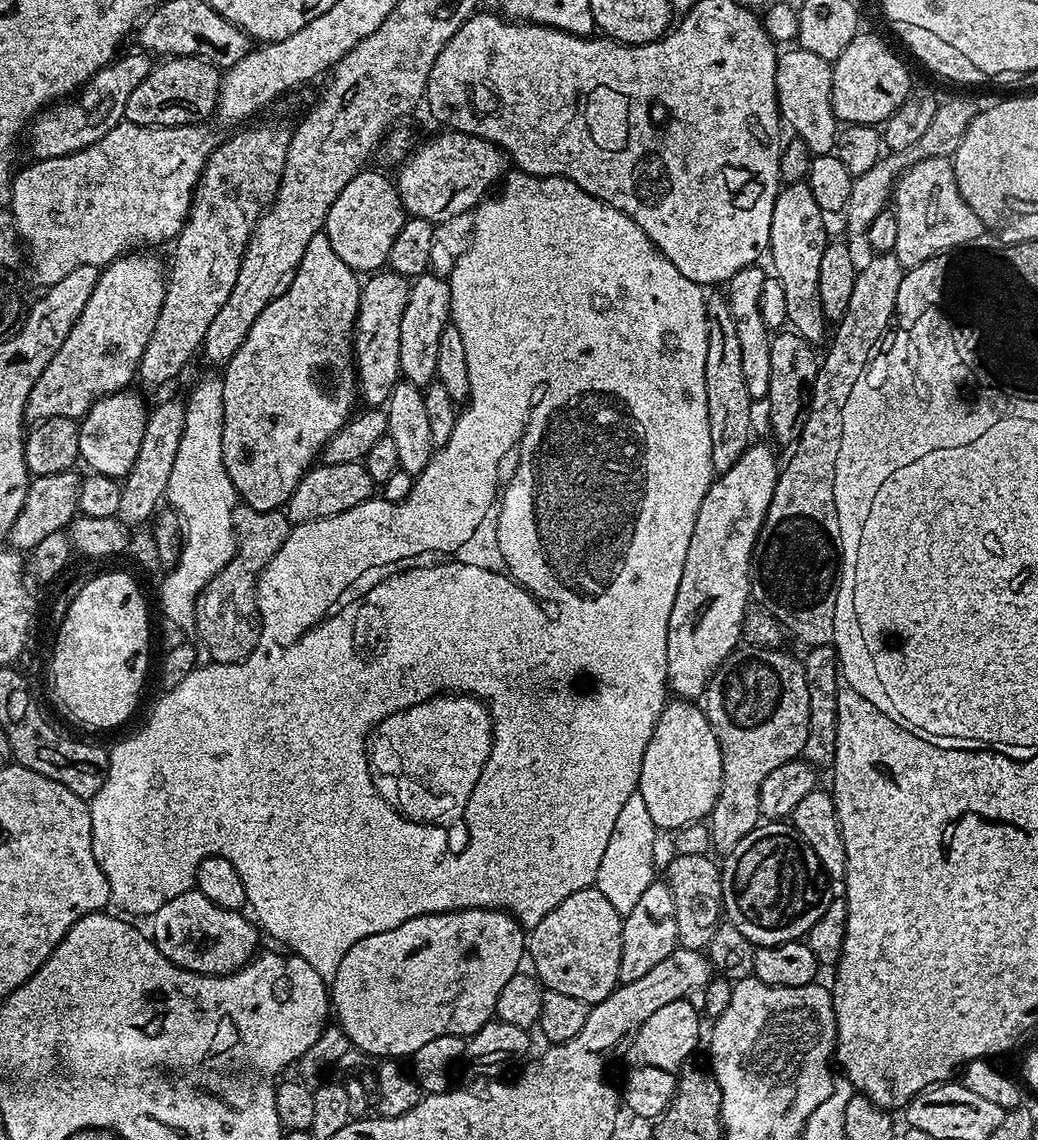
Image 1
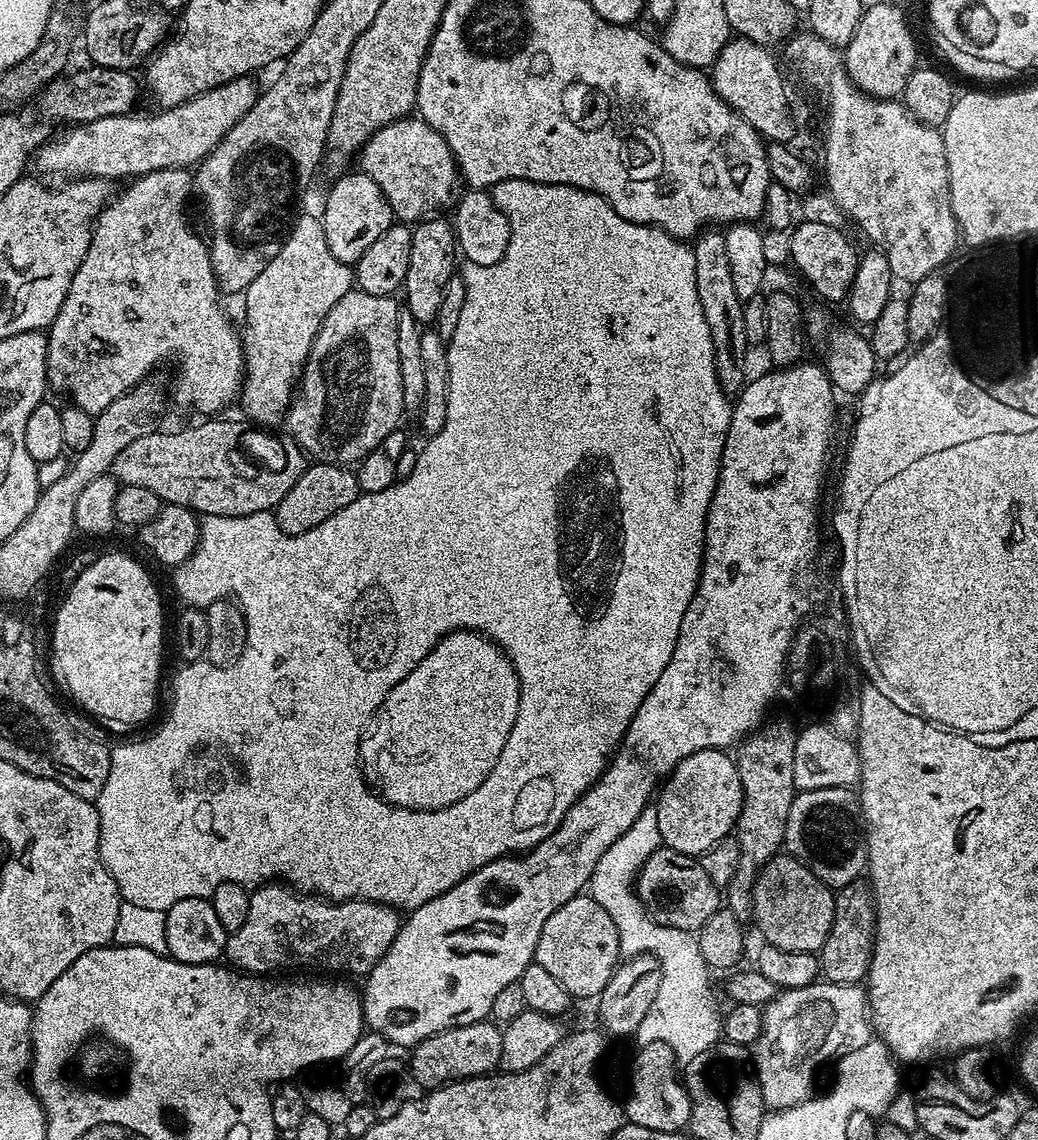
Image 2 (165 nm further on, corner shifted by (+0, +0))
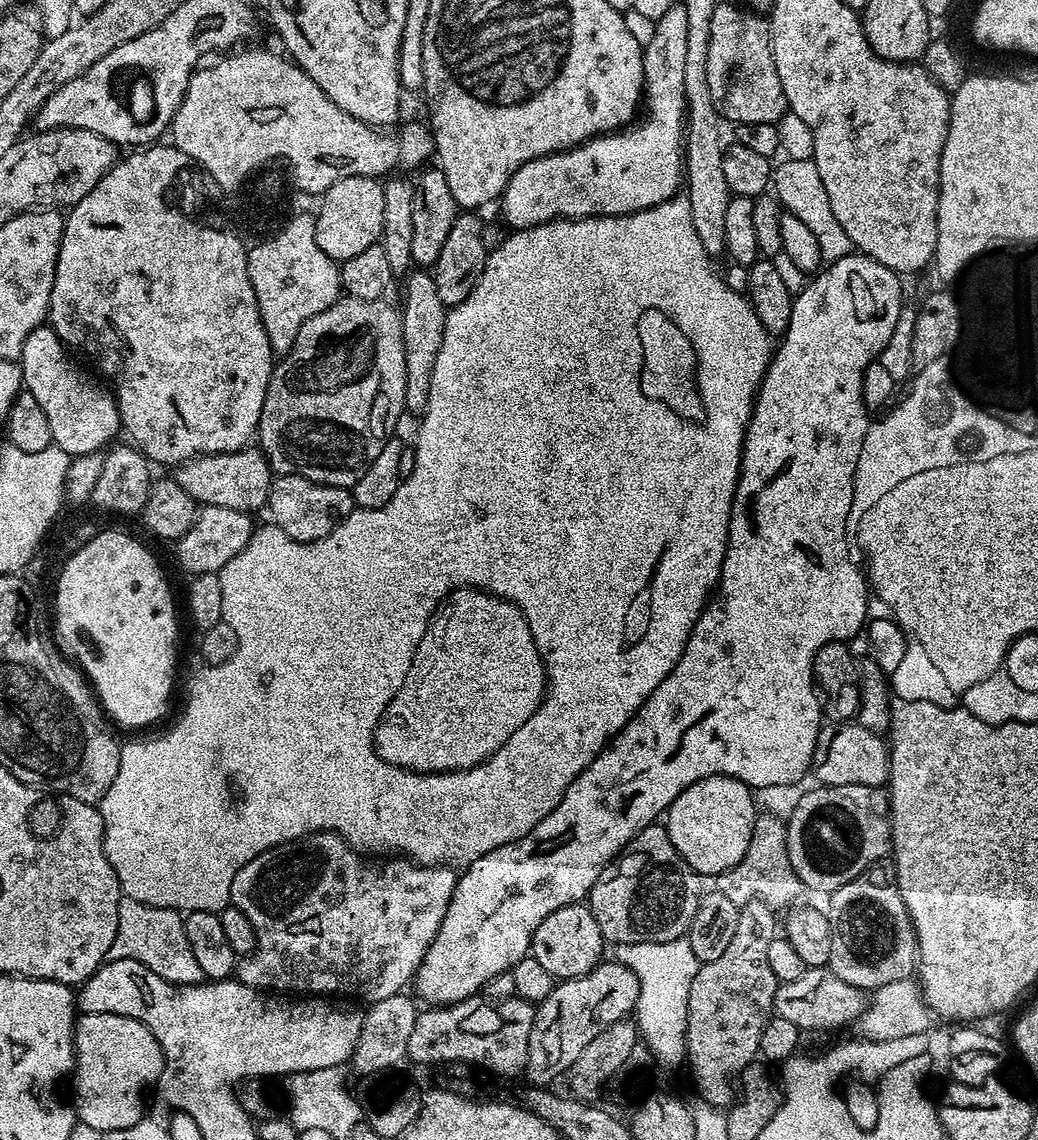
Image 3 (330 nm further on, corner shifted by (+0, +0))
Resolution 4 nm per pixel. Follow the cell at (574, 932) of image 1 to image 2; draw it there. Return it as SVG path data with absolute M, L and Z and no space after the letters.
M581 894L570 898L566 906L558 906L550 918L546 918L546 926L542 926L542 934L538 934L535 963L541 964L573 998L579 996L599 997L600 991L610 982L617 964L621 963L620 935L614 926L614 918L602 910L598 902L590 894Z

